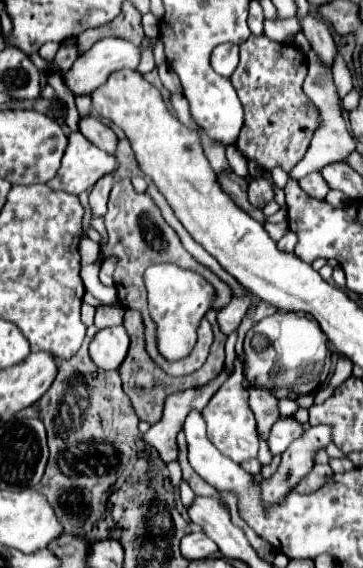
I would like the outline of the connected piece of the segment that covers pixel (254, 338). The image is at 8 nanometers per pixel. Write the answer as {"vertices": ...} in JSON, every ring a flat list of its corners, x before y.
{"vertices":[[277,312,255,324,245,338,249,340,245,342,243,374,249,386,267,388,279,400,315,392,315,388,319,388,329,376,329,342,309,314]]}

